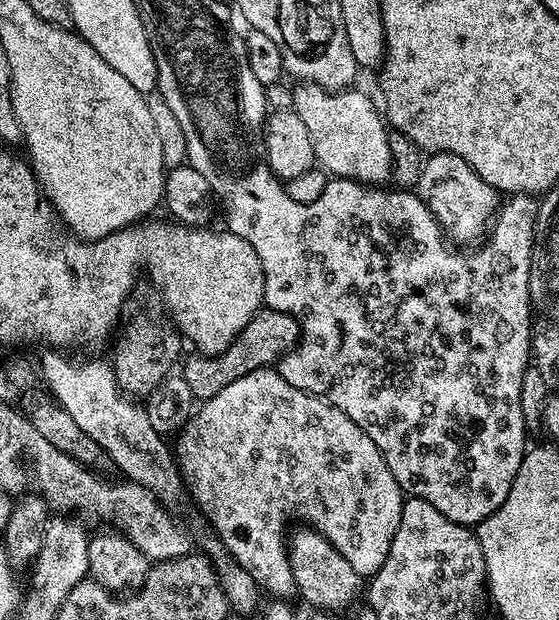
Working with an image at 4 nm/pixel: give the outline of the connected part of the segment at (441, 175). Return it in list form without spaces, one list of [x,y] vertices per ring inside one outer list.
[[[430,154],[424,160],[416,190],[424,210],[428,214],[430,211],[434,221],[457,243],[476,244],[484,240],[499,206],[499,192],[487,185],[487,181],[483,181],[483,177],[479,177],[479,173],[475,173],[467,161],[454,155]]]

